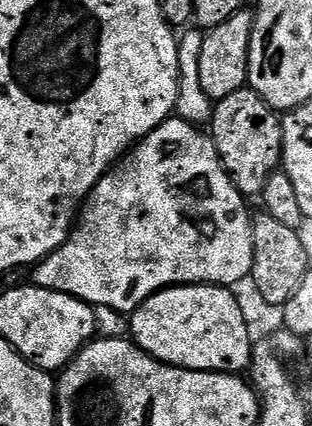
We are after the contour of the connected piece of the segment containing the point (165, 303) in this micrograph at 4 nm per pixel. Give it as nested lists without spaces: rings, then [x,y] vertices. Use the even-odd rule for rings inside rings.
[[[184,284],[164,288],[139,306],[129,317],[135,344],[161,364],[193,372],[242,374],[251,367],[252,343],[248,326],[229,287]]]

